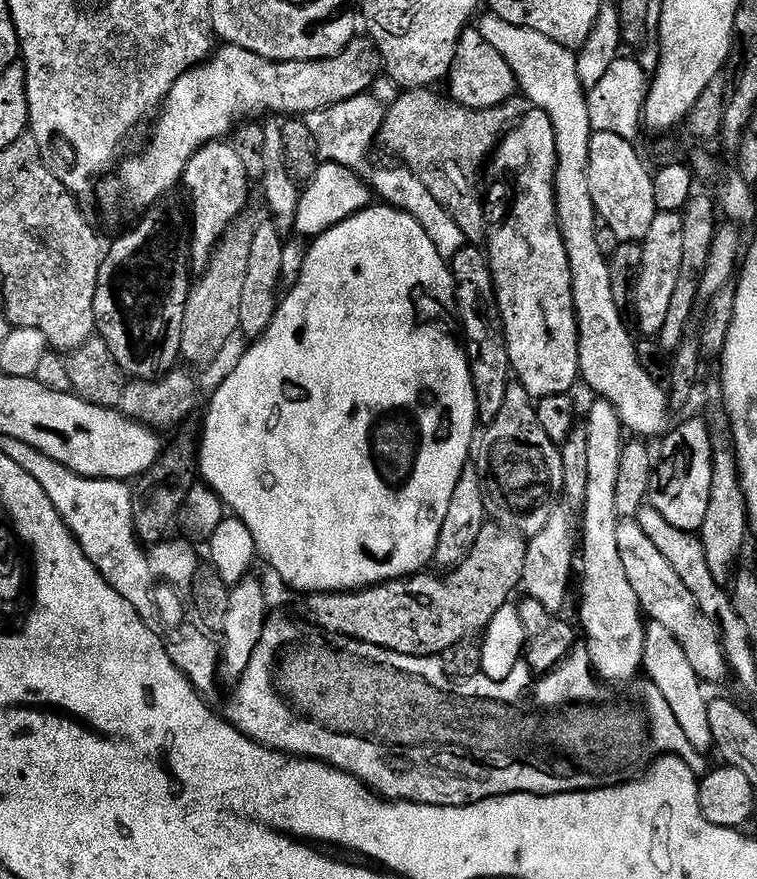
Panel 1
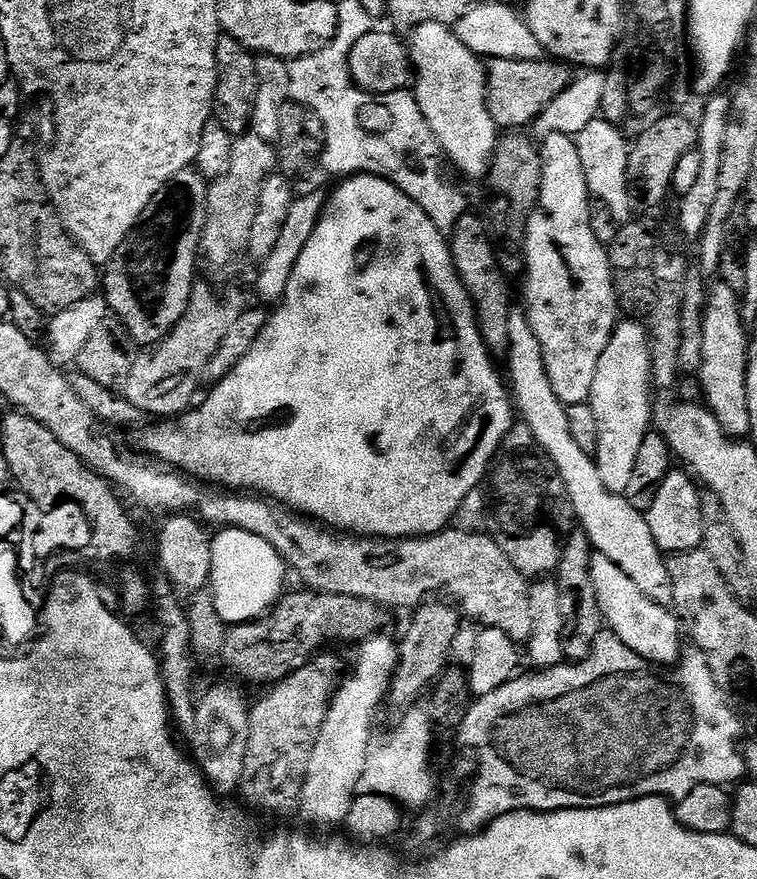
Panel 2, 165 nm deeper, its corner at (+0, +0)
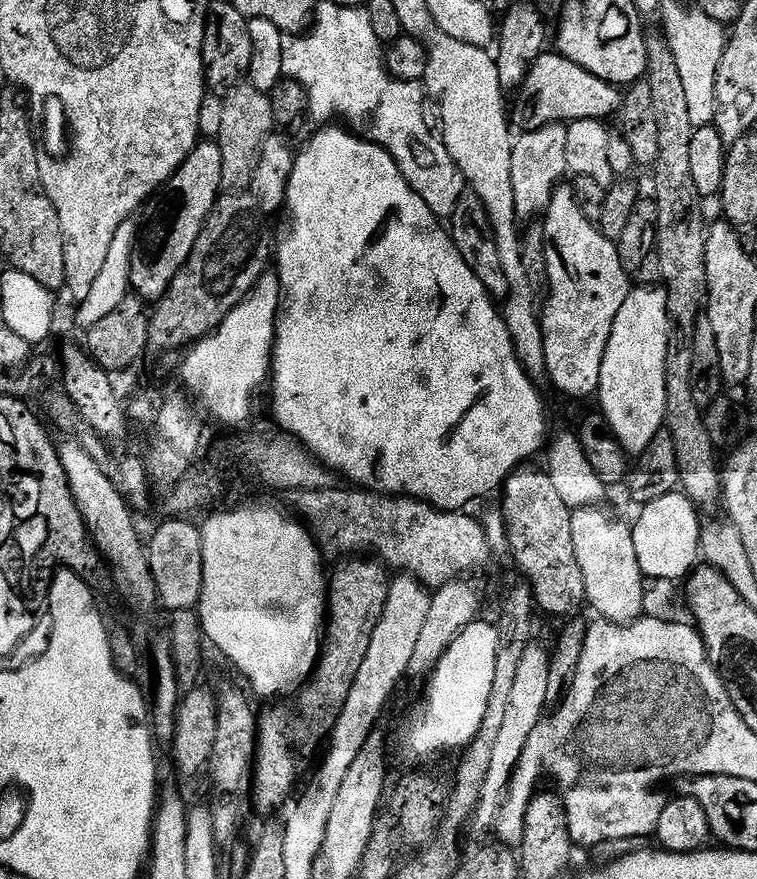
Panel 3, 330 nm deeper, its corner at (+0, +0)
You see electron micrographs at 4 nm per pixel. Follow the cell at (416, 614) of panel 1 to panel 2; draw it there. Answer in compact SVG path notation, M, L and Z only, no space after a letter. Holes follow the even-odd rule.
M300 590L304 592L285 591L280 599L272 605L270 611L258 620L250 620L247 624L231 625L226 631L222 663L236 676L245 680L243 683L264 684L271 686L279 680L295 672L302 664L308 663L317 655L316 652L324 644L327 636L337 636L340 640L356 640L363 642L369 636L379 633L381 605L372 600L362 598L350 598L338 594L326 594L325 592L314 592L311 590Z

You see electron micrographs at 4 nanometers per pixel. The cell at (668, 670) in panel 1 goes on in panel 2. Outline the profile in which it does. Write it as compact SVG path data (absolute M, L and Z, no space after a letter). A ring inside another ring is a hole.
M599 554L593 555L591 570L594 590L597 591L598 606L603 616L603 623L631 652L641 656L649 664L653 666L675 665L682 655L682 647L680 648L682 625L679 619L665 605L646 598L646 594L642 594L642 590L638 590L638 586L634 586L634 582L630 582L630 578L626 578L626 574L622 574L622 570L618 570L618 566L614 566L614 562L610 562L610 558Z

